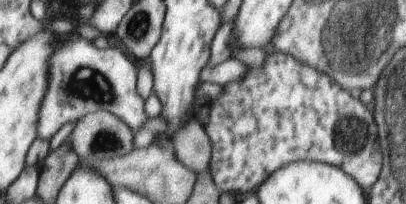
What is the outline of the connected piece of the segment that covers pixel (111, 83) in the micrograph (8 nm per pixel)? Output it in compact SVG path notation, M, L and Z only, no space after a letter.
M76 31L62 37L59 47L56 47L53 61L50 61L50 89L46 99L43 100L42 111L40 112L39 138L51 139L65 123L69 121L79 121L87 114L92 114L101 110L107 110L120 117L133 131L143 129L143 125L149 121L149 114L146 112L146 101L138 92L138 70L139 64L132 59L121 46L118 40L116 45L119 48L108 47L97 49L91 40L81 38Z

